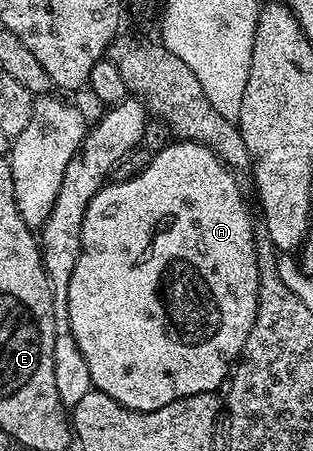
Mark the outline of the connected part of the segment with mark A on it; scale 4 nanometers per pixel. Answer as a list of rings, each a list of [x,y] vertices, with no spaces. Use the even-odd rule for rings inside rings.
[[[172,142],[160,153],[154,155],[153,161],[147,166],[147,170],[143,170],[135,178],[130,180],[118,180],[116,182],[106,183],[104,188],[99,190],[99,194],[95,194],[95,198],[91,198],[91,202],[87,206],[87,214],[83,218],[83,230],[81,231],[81,253],[79,254],[79,262],[75,262],[75,274],[71,274],[71,286],[69,287],[69,317],[71,318],[71,330],[75,342],[79,346],[79,350],[83,354],[83,358],[87,362],[87,370],[91,370],[91,382],[94,389],[103,394],[107,394],[124,406],[136,412],[150,412],[151,410],[159,410],[163,406],[167,406],[176,400],[182,400],[188,396],[195,394],[203,394],[204,392],[216,393],[217,387],[224,385],[230,379],[231,369],[238,363],[239,357],[245,351],[245,343],[253,329],[253,323],[257,314],[257,291],[259,290],[259,270],[257,269],[257,251],[255,250],[255,242],[257,236],[253,232],[253,216],[249,213],[249,204],[245,201],[245,196],[241,193],[241,184],[236,180],[234,169],[227,167],[210,148],[202,144],[191,144],[188,142]]]

